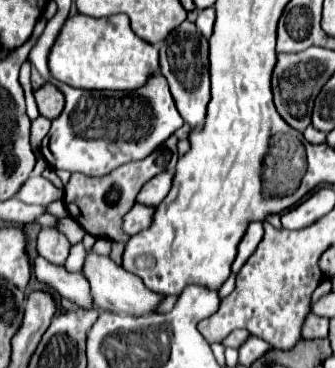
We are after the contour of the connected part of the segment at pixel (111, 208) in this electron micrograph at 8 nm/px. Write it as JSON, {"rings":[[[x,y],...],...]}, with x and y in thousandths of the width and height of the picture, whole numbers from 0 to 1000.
{"rings":[[[510,367],[445,427],[433,427],[421,438],[397,438],[385,448],[361,448],[313,481],[266,481],[248,470],[218,470],[212,492],[194,503],[194,563],[200,563],[206,584],[266,639],[296,644],[296,649],[349,655],[349,660],[379,660],[385,639],[373,639],[361,611],[367,611],[373,579],[403,557],[409,524],[469,470],[481,470],[493,459],[522,459],[522,448],[528,448],[528,372]]]}

